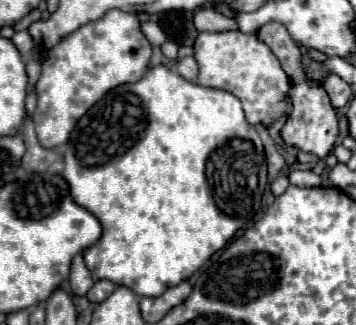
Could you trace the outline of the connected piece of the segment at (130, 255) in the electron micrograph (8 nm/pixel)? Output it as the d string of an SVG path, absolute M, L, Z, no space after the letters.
M157 65L157 67L151 67L137 83L119 85L113 91L109 91L99 103L95 103L79 119L69 141L65 143L63 177L71 185L73 199L81 207L89 209L103 225L101 239L83 253L85 265L91 271L93 281L109 279L117 285L125 285L125 287L133 289L137 295L159 297L171 285L179 285L181 281L189 279L215 251L223 249L227 245L227 241L253 219L255 211L261 205L261 195L267 187L267 163L265 163L261 139L259 139L255 127L251 127L247 123L243 109L241 109L241 101L235 95L231 95L229 91L221 91L221 89L207 89L193 81L183 81L183 77L179 77L175 71L167 69L165 65Z

